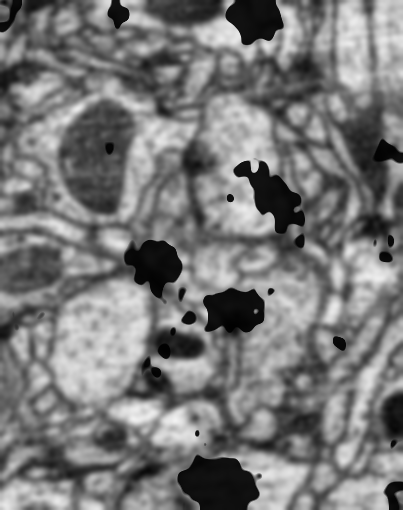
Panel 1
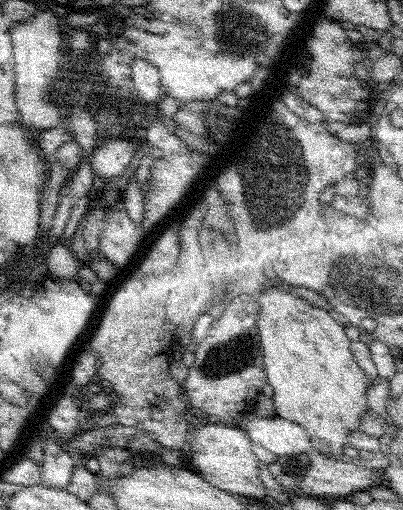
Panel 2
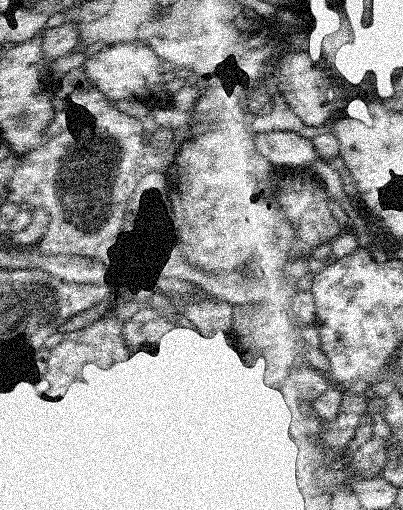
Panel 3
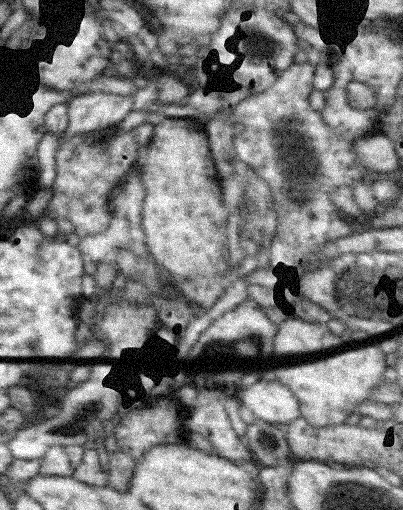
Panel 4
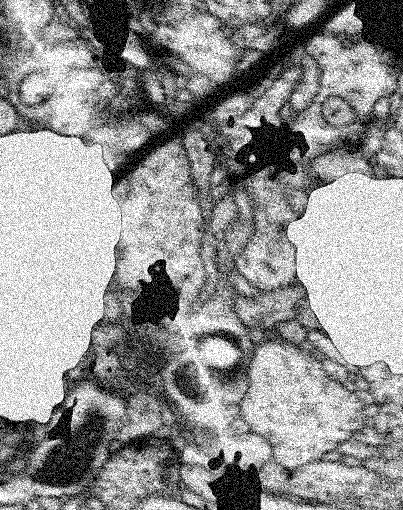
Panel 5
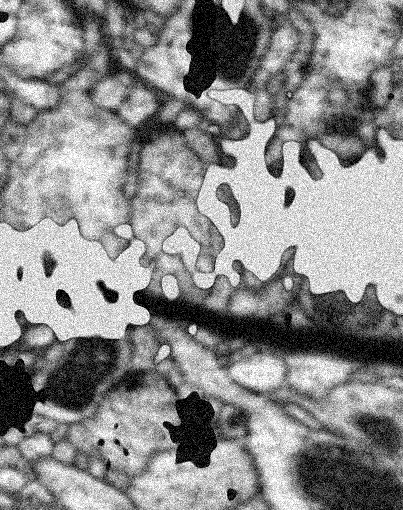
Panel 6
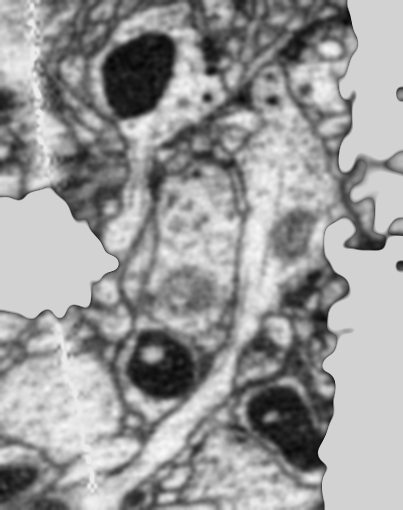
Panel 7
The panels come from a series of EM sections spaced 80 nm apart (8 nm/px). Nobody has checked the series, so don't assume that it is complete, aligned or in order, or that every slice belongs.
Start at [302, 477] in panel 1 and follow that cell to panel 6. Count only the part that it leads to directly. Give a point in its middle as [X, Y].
[203, 488]

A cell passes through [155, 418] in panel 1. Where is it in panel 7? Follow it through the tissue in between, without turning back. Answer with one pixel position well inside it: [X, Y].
[112, 454]

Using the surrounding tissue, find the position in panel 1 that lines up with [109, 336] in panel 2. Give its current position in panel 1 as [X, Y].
[299, 308]

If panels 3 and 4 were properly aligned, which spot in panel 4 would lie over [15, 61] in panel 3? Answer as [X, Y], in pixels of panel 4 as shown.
[364, 38]

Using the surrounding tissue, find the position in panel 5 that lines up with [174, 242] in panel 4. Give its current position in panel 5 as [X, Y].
[146, 237]

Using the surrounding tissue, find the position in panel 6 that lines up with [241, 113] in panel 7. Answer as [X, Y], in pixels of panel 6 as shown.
[125, 86]

